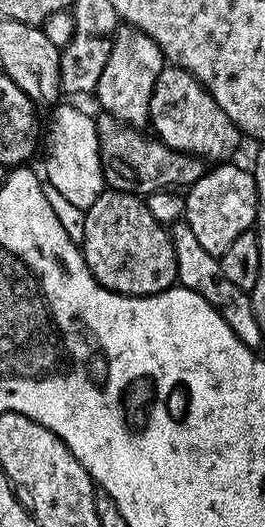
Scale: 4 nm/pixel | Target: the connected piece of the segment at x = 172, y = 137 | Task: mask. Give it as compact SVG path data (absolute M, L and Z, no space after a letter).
M173 66L163 67L160 78L156 78L150 103L149 127L154 128L153 135L174 152L183 152L186 156L198 156L203 162L229 161L233 157L230 155L241 146L242 140L244 141L244 133L234 125L232 118L228 118L228 114L224 114L224 110L220 110L220 106L216 106L212 94L208 94L206 87L192 74L188 74L188 70Z

